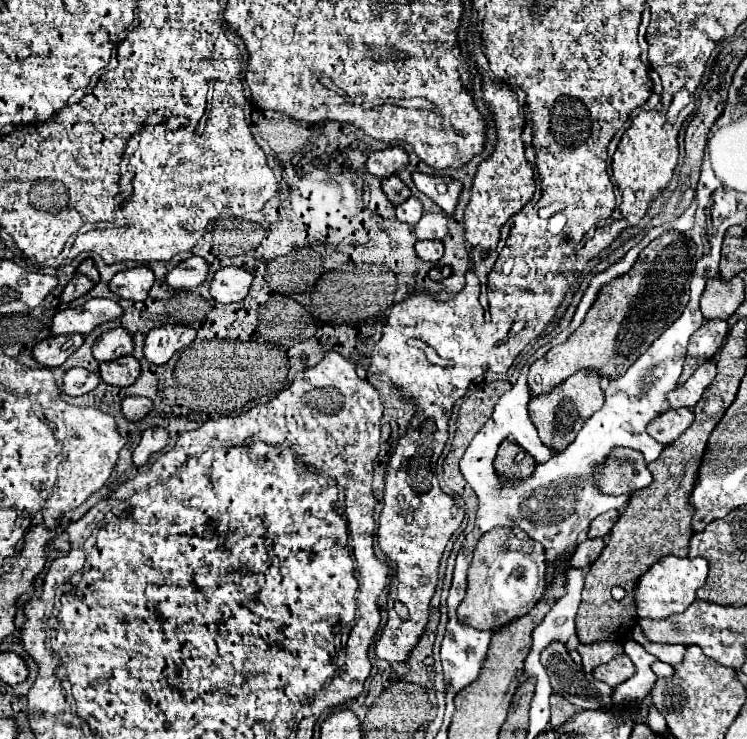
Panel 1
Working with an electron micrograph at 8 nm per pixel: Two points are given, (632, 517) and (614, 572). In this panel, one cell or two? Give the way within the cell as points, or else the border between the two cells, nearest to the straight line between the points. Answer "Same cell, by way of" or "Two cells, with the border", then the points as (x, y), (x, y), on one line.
Same cell, by way of (619, 549)

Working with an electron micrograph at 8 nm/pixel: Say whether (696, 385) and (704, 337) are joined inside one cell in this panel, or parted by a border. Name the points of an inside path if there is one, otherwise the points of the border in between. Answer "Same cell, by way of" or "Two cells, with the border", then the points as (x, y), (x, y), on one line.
Two cells, with the border (678, 385), (687, 382), (701, 364), (707, 363), (707, 360), (712, 360)

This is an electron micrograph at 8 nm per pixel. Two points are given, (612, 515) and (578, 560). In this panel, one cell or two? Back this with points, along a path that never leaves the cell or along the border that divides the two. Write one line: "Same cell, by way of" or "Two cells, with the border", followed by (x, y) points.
Two cells, with the border (589, 538), (606, 539)

